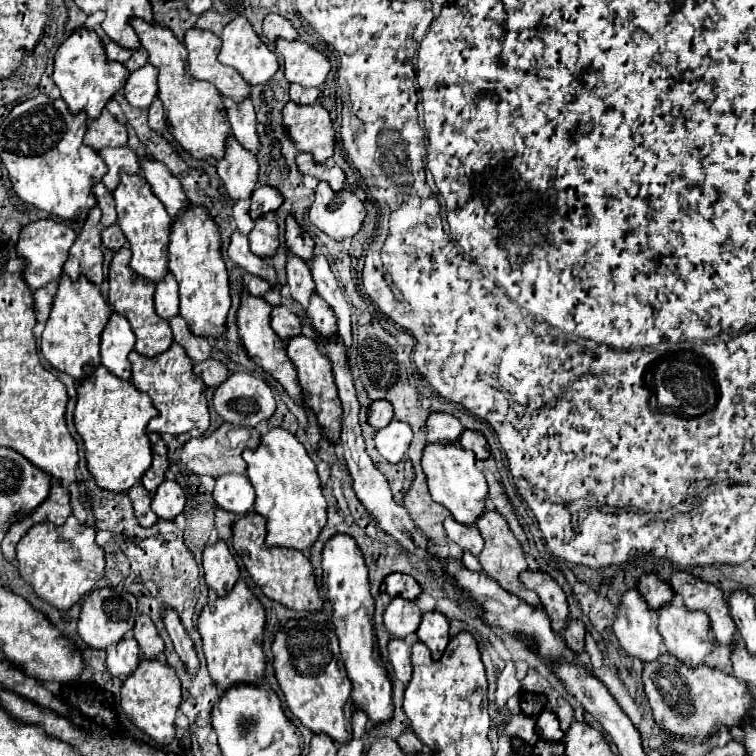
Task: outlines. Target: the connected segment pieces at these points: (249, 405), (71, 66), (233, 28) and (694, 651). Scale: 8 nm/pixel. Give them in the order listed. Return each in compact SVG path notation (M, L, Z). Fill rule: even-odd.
M235 372L215 390L213 406L225 422L255 428L259 422L273 416L275 398L261 378Z
M81 28L81 30L75 30L55 52L55 74L53 74L53 78L61 90L61 98L65 100L65 104L69 106L69 110L73 114L83 110L91 120L97 118L101 114L101 110L105 108L105 104L125 86L129 70L123 64L133 54L131 50L121 48L119 44L115 44L107 36L103 38L103 44L93 30ZM105 52L107 52L107 56L105 56ZM111 60L115 60L115 62L111 62Z
M243 16L233 18L225 26L225 30L221 34L221 40L223 40L223 48L221 48L221 54L219 54L219 62L225 64L225 66L235 68L245 78L245 82L249 82L251 86L267 82L277 72L279 64L277 64L275 52L269 50L269 46L255 34L255 30L253 30L253 26L249 24L247 18L243 18Z
M673 604L661 606L657 616L659 634L667 652L691 668L703 664L705 656L711 652L713 640L709 616L705 612L689 612L687 608L677 608Z

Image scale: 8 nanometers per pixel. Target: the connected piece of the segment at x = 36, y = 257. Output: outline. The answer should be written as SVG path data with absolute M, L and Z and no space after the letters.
M37 220L21 230L17 252L19 252L19 256L23 256L27 260L23 278L31 290L37 290L37 288L49 284L51 280L57 280L63 274L63 264L69 256L69 248L73 246L75 238L77 236L75 236L73 228L69 228L67 224L55 222L55 220Z

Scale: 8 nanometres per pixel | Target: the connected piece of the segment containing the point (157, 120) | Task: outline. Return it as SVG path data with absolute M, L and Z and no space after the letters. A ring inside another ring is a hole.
M155 98L153 104L149 106L149 128L155 130L155 132L165 128L165 112L163 112L163 106L161 106L159 98Z

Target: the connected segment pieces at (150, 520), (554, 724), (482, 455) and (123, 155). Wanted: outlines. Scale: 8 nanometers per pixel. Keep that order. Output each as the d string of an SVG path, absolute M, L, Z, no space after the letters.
M135 484L131 490L129 490L129 498L133 502L133 512L135 512L135 518L141 526L153 526L159 518L157 514L151 512L151 496L149 492L141 486L141 484Z
M543 710L537 718L537 726L535 726L535 734L543 740L549 740L549 742L559 742L563 738L563 732L559 728L559 720L557 720L557 714L549 712L549 710Z
M465 430L465 432L461 434L459 446L465 448L465 450L475 452L477 460L487 460L487 458L489 458L489 446L487 446L487 440L485 440L485 436L479 434L479 432Z
M103 148L101 158L107 164L107 174L103 176L103 184L113 192L121 180L121 174L137 174L139 172L139 158L129 148Z

